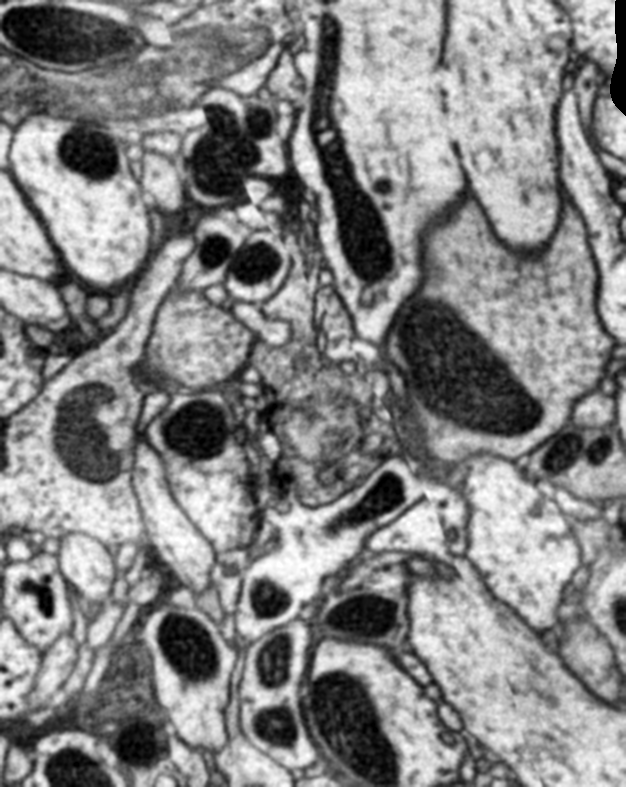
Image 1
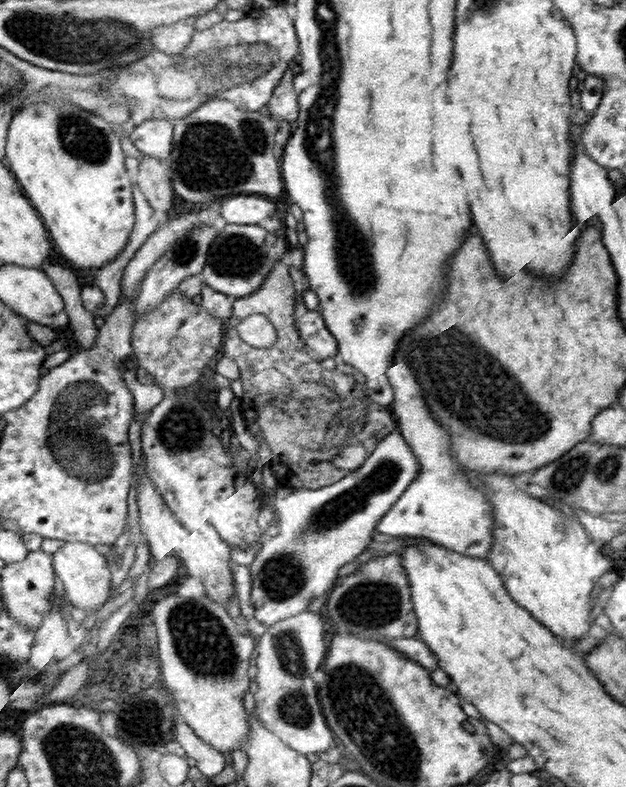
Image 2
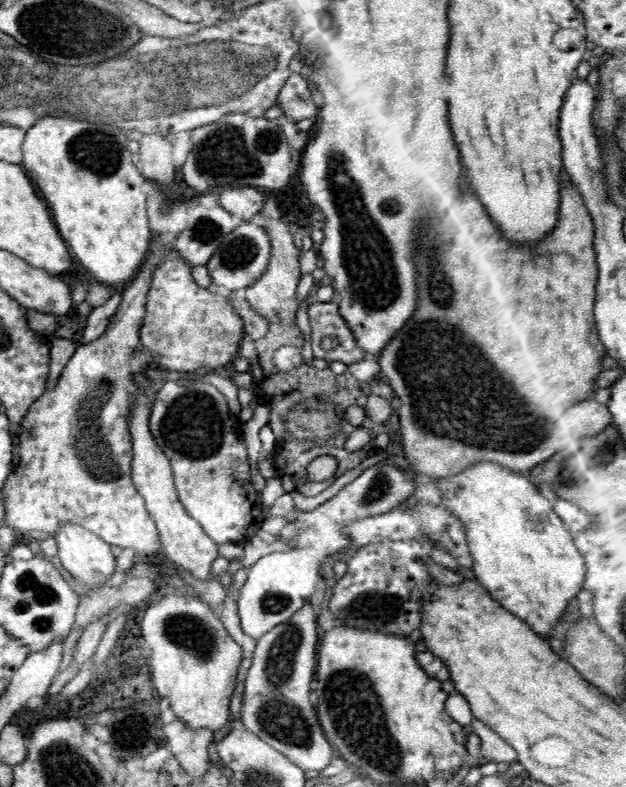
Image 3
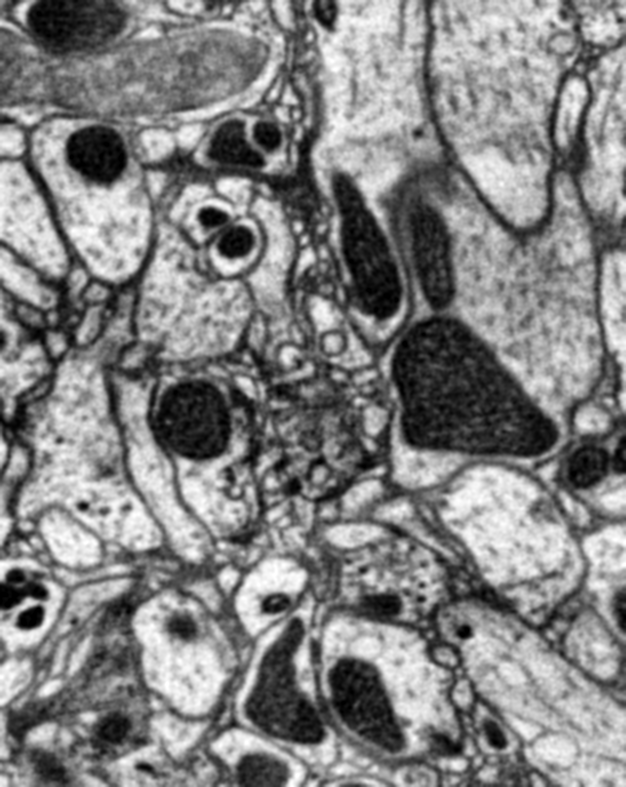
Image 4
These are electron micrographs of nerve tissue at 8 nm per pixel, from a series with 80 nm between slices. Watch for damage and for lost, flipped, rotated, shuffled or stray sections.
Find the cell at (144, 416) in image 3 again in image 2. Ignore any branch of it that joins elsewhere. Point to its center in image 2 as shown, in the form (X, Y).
(206, 554)

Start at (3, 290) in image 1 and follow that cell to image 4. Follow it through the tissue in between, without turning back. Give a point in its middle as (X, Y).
(25, 283)

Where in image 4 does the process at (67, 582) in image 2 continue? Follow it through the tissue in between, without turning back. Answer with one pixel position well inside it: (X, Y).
(75, 548)

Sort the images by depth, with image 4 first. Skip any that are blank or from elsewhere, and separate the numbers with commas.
4, 3, 1, 2

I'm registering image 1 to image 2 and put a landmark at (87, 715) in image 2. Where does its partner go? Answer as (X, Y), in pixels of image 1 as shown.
(89, 738)

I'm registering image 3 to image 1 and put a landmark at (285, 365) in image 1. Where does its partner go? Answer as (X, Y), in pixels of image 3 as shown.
(271, 358)

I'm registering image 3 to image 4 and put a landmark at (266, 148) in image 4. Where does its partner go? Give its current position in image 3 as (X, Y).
(266, 157)

